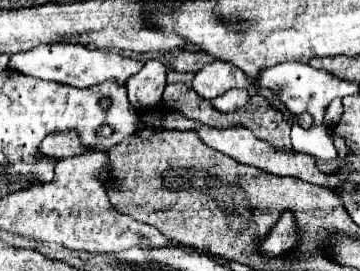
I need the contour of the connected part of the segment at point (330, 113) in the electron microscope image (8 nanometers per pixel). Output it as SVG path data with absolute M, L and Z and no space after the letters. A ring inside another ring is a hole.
M339 99L331 101L329 107L325 109L325 121L323 121L323 127L325 127L327 131L331 131L331 129L337 125L337 121L341 119L341 115L343 115L343 103L341 103Z

